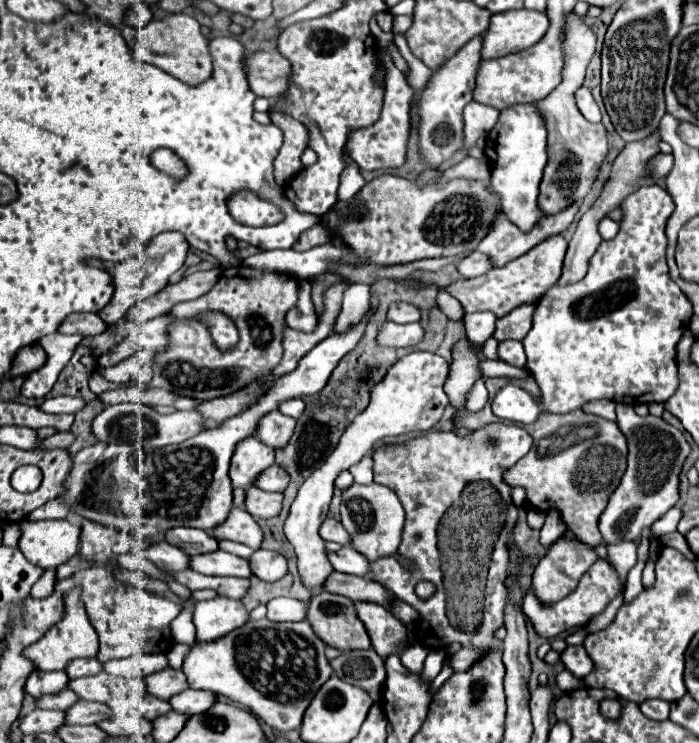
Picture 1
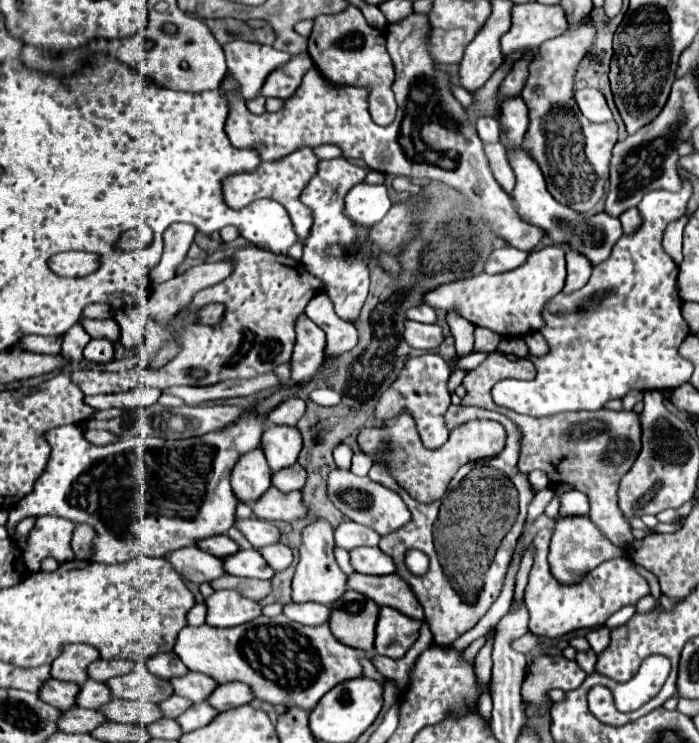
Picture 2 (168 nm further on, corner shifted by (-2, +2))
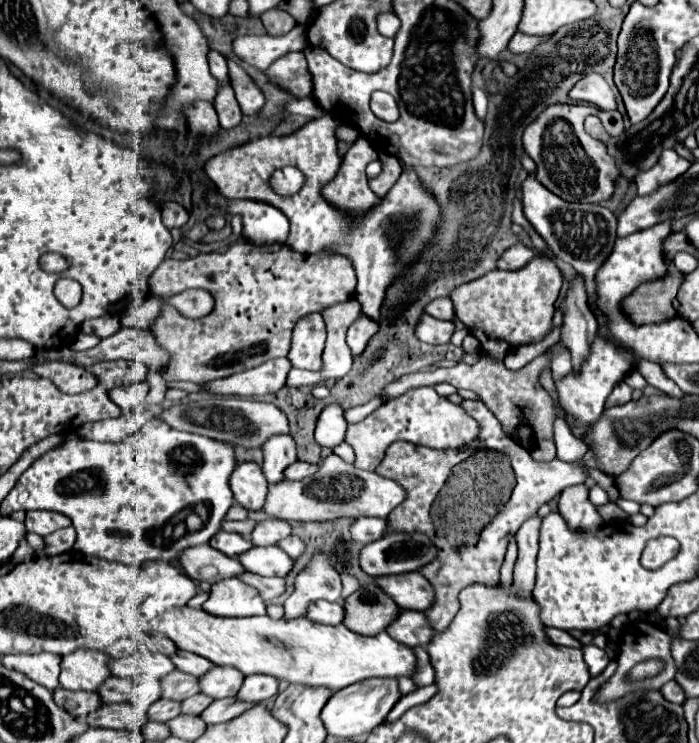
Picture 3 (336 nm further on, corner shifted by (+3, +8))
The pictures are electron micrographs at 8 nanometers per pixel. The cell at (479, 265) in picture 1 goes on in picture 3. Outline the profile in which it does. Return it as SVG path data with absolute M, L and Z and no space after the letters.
M515 244L511 248L507 248L507 252L503 252L503 256L499 256L497 260L497 268L501 270L519 270L523 268L531 258L535 256L535 252L523 244Z

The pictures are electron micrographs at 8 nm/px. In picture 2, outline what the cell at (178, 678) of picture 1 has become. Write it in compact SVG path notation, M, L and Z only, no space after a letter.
M190 672L184 678L172 678L172 686L176 686L176 694L190 698L192 702L204 702L210 698L210 694L220 686L218 680L202 674L202 672Z

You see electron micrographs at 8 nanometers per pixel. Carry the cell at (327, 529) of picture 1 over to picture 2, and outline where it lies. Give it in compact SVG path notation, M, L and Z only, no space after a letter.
M350 520L342 522L334 530L334 538L336 538L336 544L346 550L354 550L358 546L378 546L378 540L380 540L380 536L374 530L368 530L368 526L362 526Z

